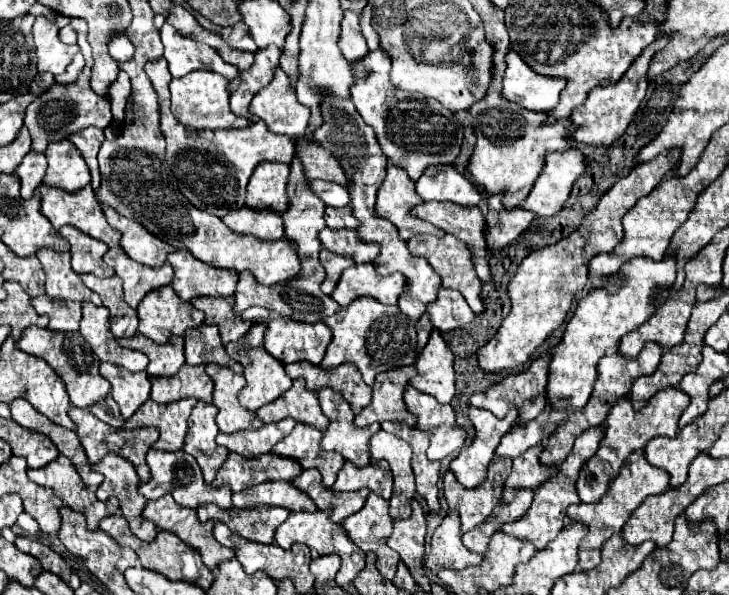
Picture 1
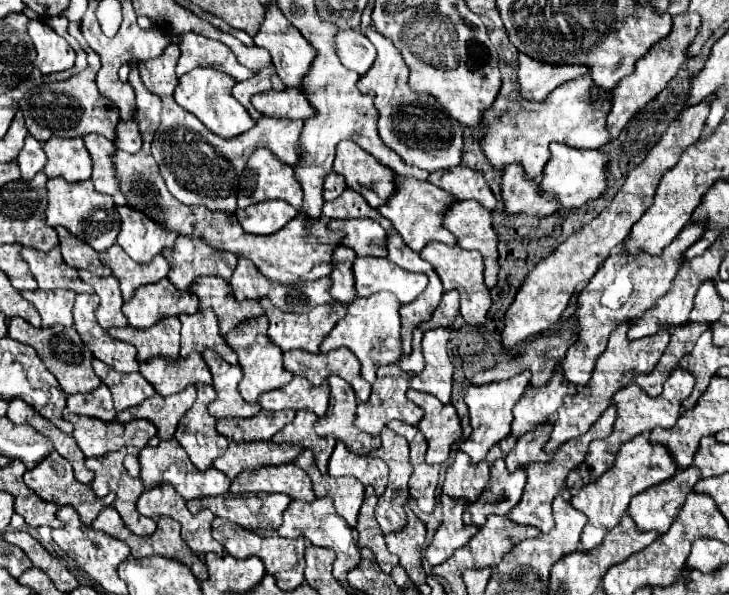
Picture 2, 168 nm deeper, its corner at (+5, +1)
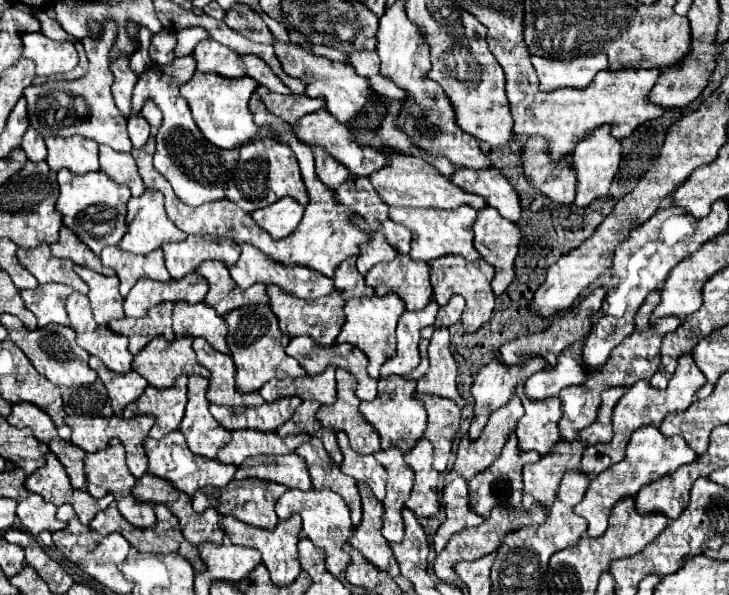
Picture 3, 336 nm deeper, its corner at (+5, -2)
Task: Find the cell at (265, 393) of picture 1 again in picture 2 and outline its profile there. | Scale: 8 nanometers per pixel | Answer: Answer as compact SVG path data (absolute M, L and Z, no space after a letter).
M257 316L257 318L251 318L251 320L245 320L243 324L235 326L233 330L227 332L225 340L227 344L237 352L239 356L239 364L243 368L243 380L239 382L239 392L241 396L255 404L257 398L263 394L263 392L269 392L269 390L275 390L287 382L291 382L293 374L285 370L283 366L283 352L281 348L277 348L269 336L267 336L267 328L269 328L269 320L267 316Z

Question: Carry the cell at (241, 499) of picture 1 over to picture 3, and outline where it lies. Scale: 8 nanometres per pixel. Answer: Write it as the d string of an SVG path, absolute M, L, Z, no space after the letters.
M295 453L279 457L259 455L247 459L241 467L237 467L235 479L249 479L249 477L279 483L289 489L301 489L301 491L311 489L311 479L305 461Z

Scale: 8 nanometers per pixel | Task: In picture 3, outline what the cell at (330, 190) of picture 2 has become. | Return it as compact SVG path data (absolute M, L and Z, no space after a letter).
M315 147L313 153L315 153L315 173L319 175L319 181L323 185L337 189L343 181L347 181L349 171L341 163L337 163L329 155L325 155L319 147Z

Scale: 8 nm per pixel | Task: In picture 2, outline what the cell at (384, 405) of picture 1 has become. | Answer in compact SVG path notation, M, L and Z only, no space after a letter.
M389 364L389 366L379 368L377 380L375 380L373 390L371 390L371 398L369 398L365 404L359 404L359 406L357 406L355 426L357 426L359 430L371 434L371 436L379 436L381 430L385 428L385 424L391 422L391 420L401 420L401 422L405 422L405 424L417 426L425 412L405 396L411 378L413 378L413 374L403 372L397 364Z

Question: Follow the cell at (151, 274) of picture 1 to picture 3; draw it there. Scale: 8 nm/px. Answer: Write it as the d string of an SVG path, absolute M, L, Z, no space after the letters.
M105 247L101 253L101 261L105 267L115 269L117 277L121 279L121 295L125 297L129 289L139 279L153 279L153 281L169 281L169 273L165 267L163 251L151 251L149 255L133 255L119 247Z

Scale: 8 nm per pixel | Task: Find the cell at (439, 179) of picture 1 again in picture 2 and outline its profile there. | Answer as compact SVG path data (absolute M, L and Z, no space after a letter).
M455 166L449 170L433 172L429 176L429 182L457 196L459 200L475 198L489 210L495 210L497 206L497 198L493 196L489 184L485 182L485 176L479 170L471 170L467 166Z

